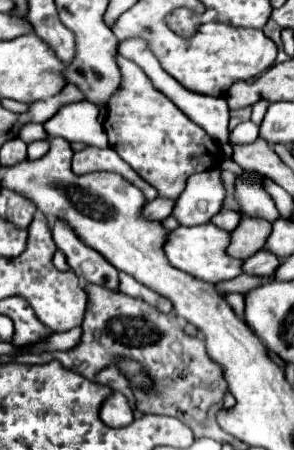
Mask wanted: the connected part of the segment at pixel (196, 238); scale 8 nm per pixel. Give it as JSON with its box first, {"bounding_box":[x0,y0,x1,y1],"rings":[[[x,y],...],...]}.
{"bounding_box":[164,223,242,283],"rings":[[[204,223],[204,225],[196,225],[196,227],[178,227],[168,233],[166,243],[164,243],[164,253],[172,267],[176,267],[184,273],[190,273],[196,279],[204,279],[208,283],[220,283],[224,279],[232,279],[242,273],[242,269],[240,269],[242,261],[226,255],[228,237],[230,237],[228,231],[218,229],[212,223]]]}

